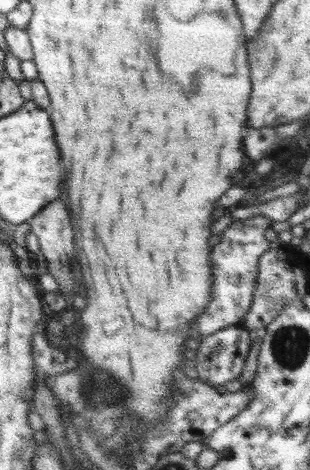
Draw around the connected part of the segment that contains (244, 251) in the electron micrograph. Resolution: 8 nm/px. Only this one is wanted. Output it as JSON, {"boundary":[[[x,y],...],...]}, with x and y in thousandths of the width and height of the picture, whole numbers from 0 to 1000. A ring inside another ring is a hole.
{"boundary":[[[823,457],[748,472],[710,498],[710,515],[681,528],[677,536],[677,572],[687,585],[684,636],[648,670],[616,687],[613,709],[632,704],[639,713],[684,713],[739,691],[781,687],[806,657],[829,609],[839,545],[871,532],[874,513],[858,509],[852,491],[871,483],[874,472],[868,462]]]}

